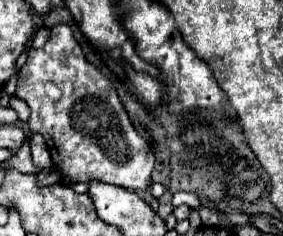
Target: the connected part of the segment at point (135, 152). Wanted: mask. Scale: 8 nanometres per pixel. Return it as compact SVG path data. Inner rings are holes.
M58 24L50 30L50 38L44 48L28 50L28 60L18 72L18 88L16 96L26 100L32 114L30 114L30 130L40 132L46 138L50 148L52 160L74 180L74 182L104 182L104 184L118 184L128 190L144 190L150 184L150 174L154 168L154 154L148 142L134 130L124 106L118 100L116 90L112 88L110 80L102 76L86 58L76 42L72 28L68 24Z

